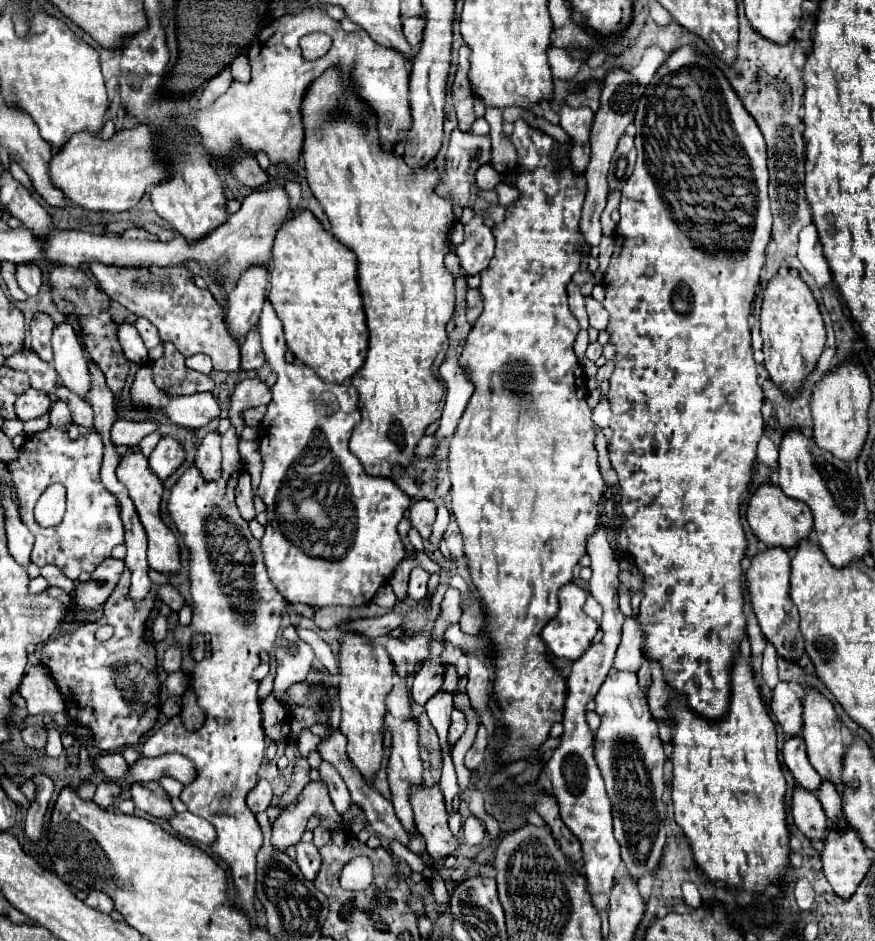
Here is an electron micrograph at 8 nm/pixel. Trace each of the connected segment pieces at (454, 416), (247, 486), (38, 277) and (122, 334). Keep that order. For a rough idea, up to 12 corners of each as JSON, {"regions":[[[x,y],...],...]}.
{"regions":[[[457,358],[441,364],[445,408],[435,432],[437,446],[453,436],[473,384]],[[251,478],[237,484],[237,506],[245,520],[255,518]],[[37,264],[17,266],[19,288],[27,296],[35,296],[43,282]],[[117,324],[117,340],[131,362],[147,362],[147,348],[131,324]]]}

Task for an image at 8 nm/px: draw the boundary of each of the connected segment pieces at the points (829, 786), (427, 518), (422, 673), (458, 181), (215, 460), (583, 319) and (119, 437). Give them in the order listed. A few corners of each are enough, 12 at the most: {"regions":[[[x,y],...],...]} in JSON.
{"regions":[[[831,780],[821,782],[817,798],[831,822],[847,824],[841,796]],[[423,498],[411,506],[409,520],[431,538],[437,504]],[[439,656],[421,662],[411,686],[415,704],[441,688],[445,662]],[[455,128],[437,194],[465,208],[491,138]],[[207,432],[195,456],[205,480],[221,474],[221,434]],[[575,282],[567,286],[569,308],[581,330],[589,328],[585,300]],[[117,420],[111,428],[115,444],[139,446],[157,430],[157,422]]]}

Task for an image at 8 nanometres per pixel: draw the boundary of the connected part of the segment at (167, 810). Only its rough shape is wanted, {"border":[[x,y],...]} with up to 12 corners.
{"border":[[159,782],[129,786],[135,806],[157,818],[171,818],[171,800]]}

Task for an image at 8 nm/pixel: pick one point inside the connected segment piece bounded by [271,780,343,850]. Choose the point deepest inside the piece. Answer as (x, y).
(314, 800)

